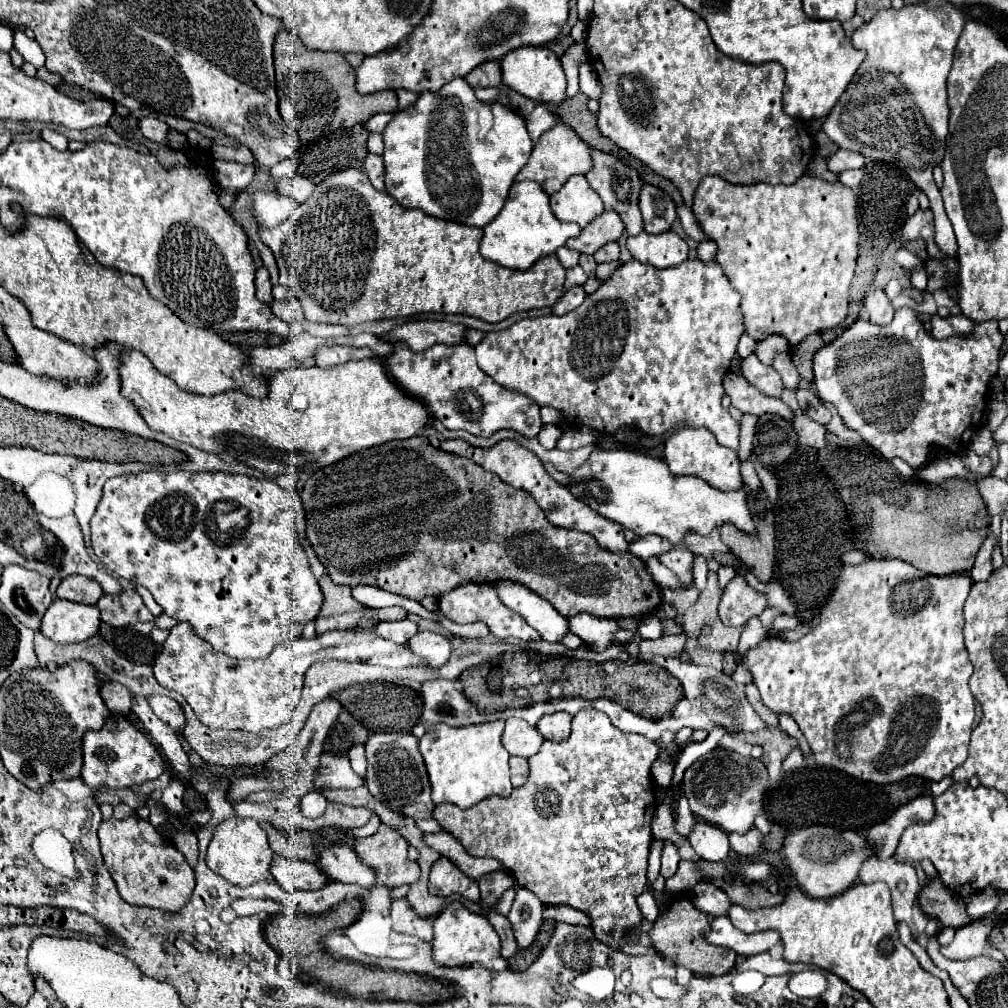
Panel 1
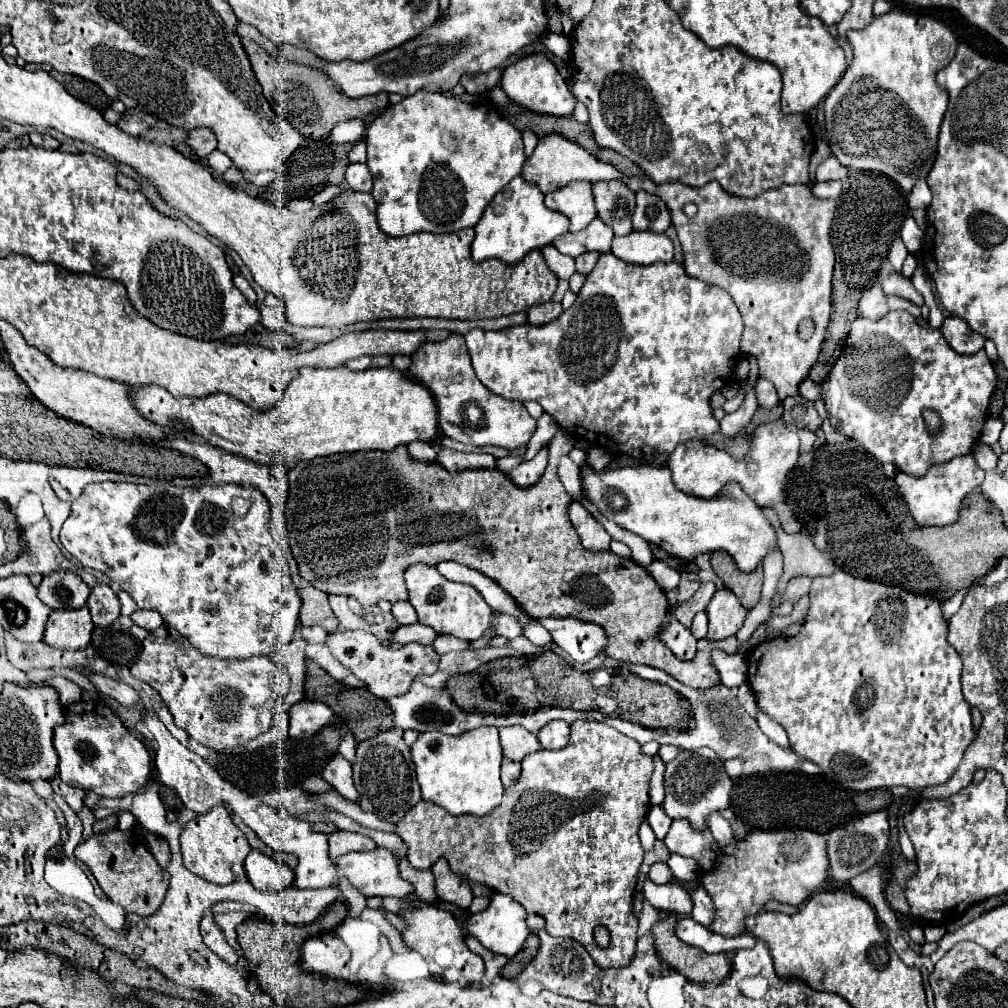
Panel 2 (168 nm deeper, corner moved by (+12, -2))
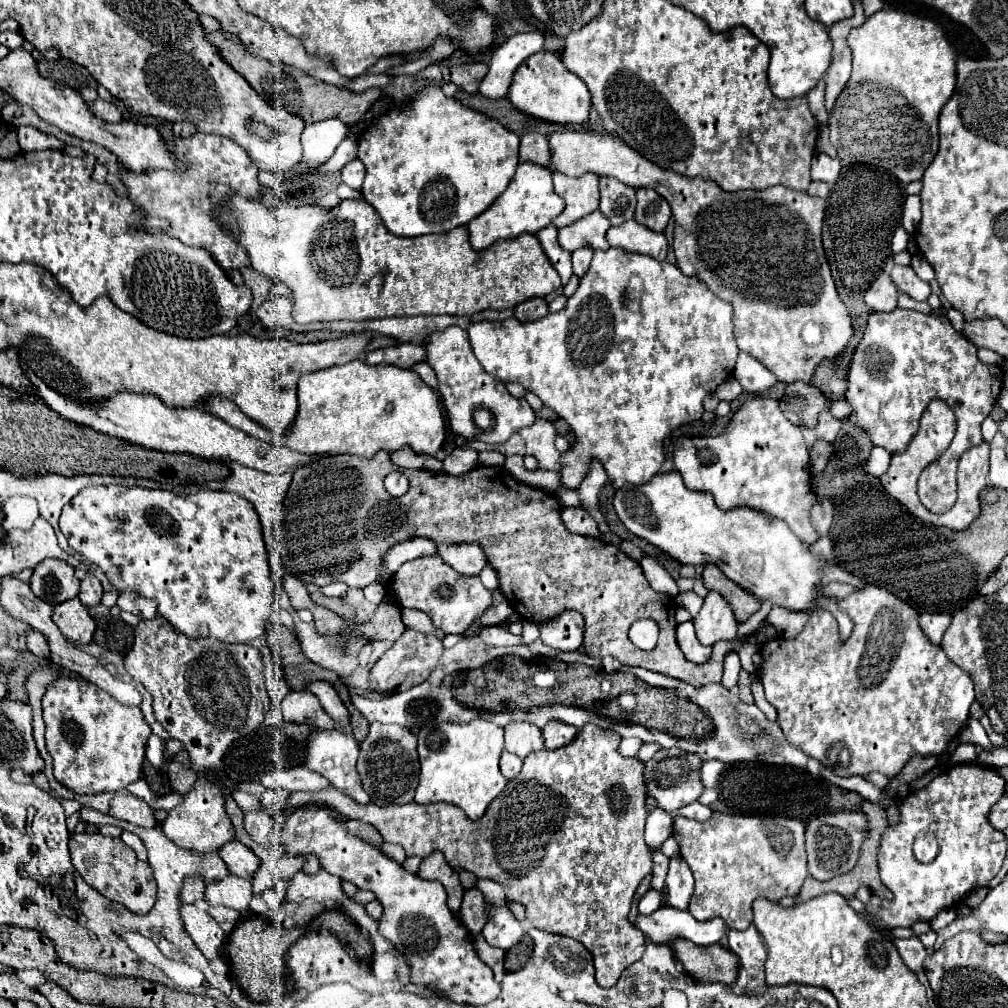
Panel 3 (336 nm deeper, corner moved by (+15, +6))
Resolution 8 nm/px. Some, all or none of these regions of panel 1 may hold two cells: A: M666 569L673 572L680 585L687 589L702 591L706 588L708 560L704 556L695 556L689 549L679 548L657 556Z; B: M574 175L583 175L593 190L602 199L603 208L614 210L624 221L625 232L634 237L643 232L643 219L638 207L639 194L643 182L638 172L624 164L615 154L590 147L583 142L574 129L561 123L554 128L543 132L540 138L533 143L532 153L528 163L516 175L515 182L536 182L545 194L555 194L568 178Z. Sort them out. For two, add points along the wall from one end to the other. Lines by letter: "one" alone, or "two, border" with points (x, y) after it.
A: two, border (695, 556), (691, 567), (694, 587)
B: two, border (588, 145), (591, 167), (583, 175)

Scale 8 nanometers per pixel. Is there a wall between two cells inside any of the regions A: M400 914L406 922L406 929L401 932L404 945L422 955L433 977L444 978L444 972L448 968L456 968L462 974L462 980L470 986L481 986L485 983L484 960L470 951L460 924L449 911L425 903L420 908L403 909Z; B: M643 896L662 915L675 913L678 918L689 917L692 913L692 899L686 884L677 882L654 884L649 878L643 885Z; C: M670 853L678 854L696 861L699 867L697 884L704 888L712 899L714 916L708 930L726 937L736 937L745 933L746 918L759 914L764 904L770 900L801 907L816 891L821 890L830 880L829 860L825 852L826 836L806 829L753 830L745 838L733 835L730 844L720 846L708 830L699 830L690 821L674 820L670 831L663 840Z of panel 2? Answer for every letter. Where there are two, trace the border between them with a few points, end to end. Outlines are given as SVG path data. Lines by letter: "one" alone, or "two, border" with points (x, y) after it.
A: one
B: one
C: one

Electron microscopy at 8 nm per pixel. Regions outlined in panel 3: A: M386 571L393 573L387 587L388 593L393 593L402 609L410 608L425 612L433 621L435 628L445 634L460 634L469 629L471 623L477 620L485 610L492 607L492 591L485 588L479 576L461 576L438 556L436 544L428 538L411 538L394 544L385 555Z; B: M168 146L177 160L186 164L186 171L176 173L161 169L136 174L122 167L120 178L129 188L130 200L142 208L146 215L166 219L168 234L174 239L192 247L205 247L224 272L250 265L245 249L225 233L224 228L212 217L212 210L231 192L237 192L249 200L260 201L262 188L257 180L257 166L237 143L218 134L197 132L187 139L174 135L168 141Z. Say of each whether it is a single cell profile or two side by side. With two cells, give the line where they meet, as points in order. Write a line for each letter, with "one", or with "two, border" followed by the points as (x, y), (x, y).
A: two, border (437, 555), (423, 555), (405, 561), (393, 574)
B: one

